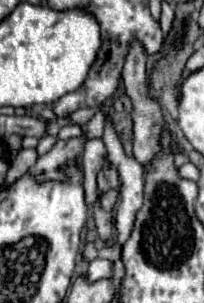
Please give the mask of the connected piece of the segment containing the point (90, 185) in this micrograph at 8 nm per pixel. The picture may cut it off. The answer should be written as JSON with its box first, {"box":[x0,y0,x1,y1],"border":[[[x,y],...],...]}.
{"box":[84,138,106,206],"border":[[[100,138],[84,140],[84,190],[88,206],[96,200],[96,174],[106,162],[106,146]]]}

